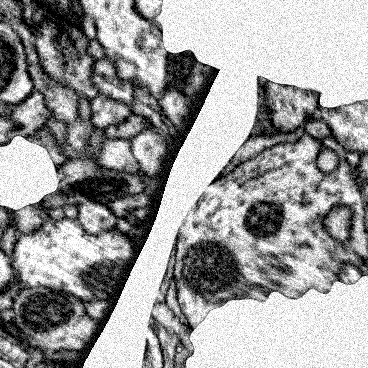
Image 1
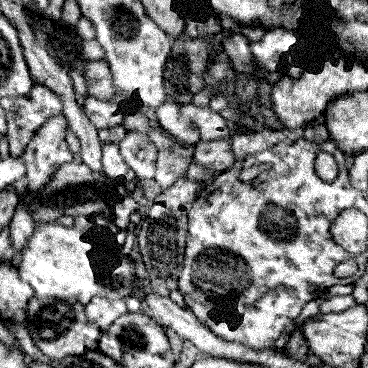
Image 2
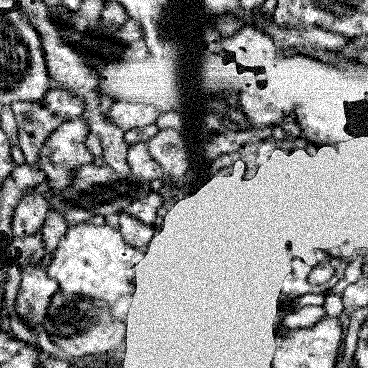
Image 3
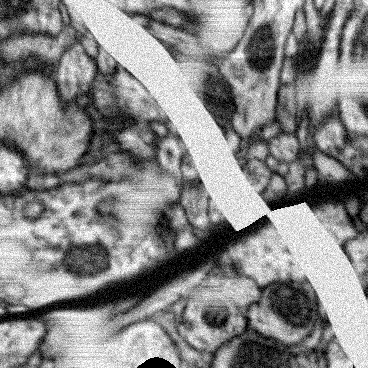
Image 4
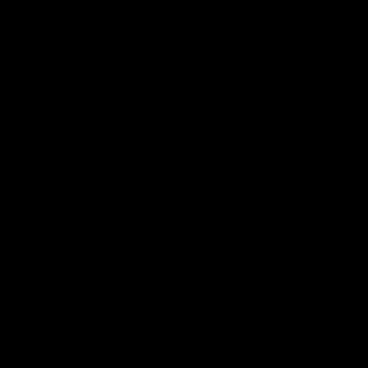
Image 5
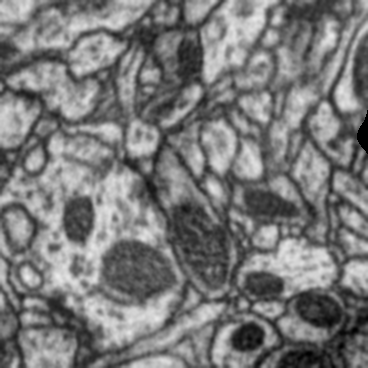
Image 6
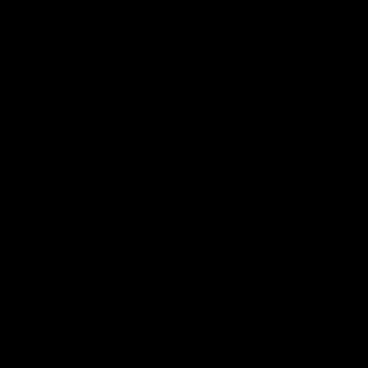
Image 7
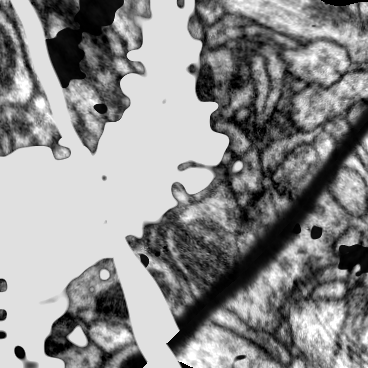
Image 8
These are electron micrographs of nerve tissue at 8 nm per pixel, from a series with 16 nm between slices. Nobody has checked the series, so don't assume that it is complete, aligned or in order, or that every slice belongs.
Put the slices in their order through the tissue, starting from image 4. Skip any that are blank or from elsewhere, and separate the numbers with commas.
4, 3, 2, 8, 6, 1

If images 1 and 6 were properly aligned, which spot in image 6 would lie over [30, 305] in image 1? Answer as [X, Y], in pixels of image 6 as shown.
[330, 304]

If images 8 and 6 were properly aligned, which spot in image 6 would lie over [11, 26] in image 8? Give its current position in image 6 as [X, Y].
[358, 31]

